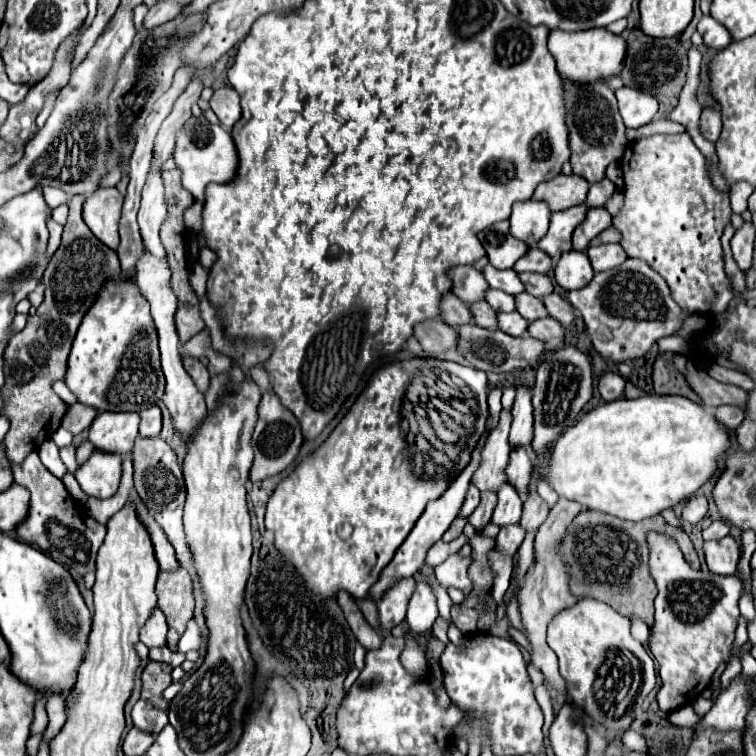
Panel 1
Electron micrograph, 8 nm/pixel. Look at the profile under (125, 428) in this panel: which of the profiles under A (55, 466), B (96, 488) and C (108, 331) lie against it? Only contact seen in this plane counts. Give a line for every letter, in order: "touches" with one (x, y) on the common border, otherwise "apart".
A: apart
B: touches (109, 452)
C: touches (118, 411)

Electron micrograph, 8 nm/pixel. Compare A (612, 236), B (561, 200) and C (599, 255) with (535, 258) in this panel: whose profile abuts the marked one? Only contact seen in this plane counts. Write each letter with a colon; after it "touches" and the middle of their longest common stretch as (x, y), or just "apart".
A: apart
B: apart
C: apart

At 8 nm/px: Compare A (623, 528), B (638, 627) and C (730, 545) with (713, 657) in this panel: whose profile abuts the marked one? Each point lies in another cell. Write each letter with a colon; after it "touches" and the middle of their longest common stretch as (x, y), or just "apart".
A: touches (648, 565)
B: touches (648, 636)
C: touches (720, 575)

